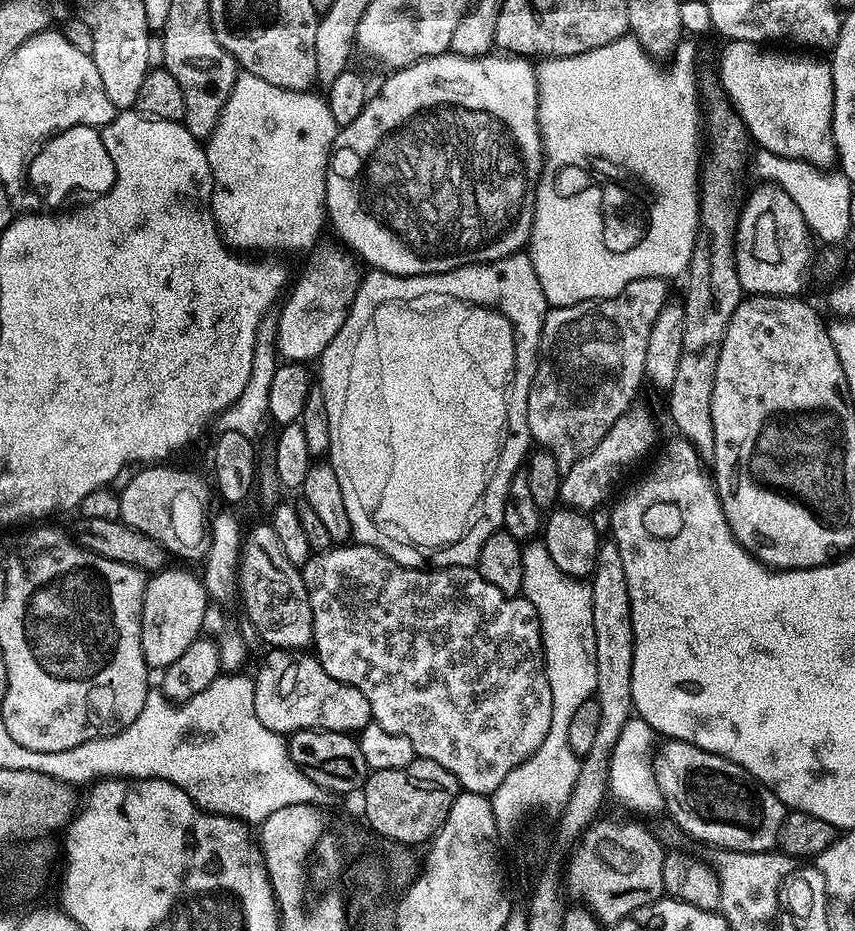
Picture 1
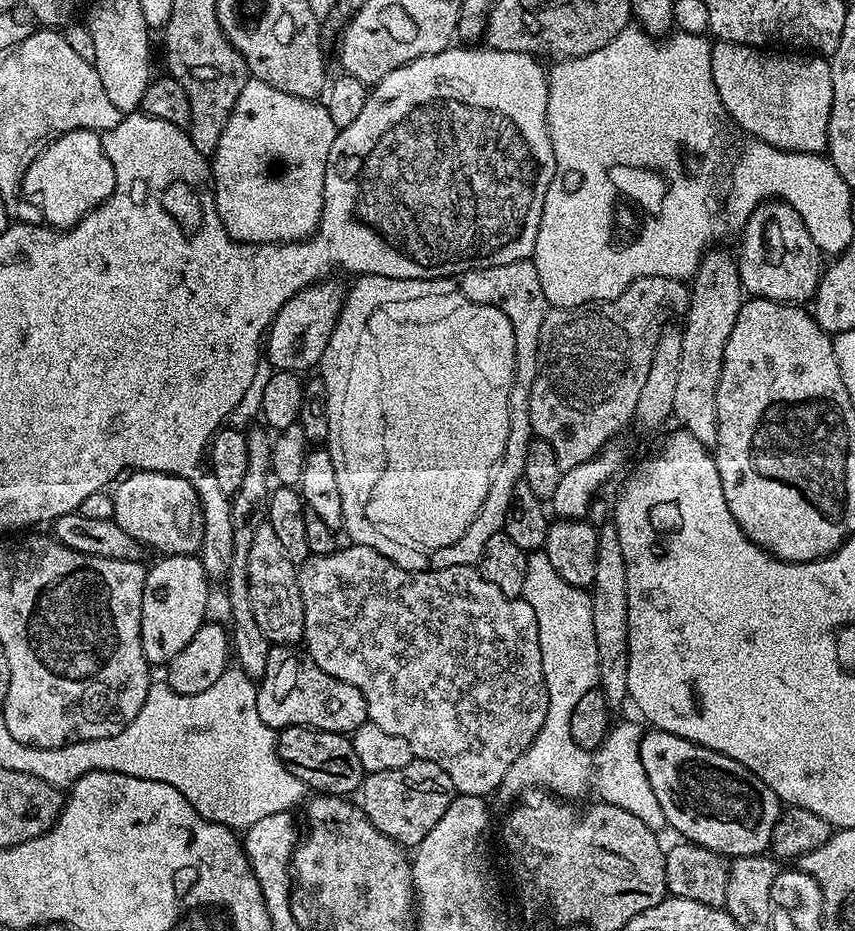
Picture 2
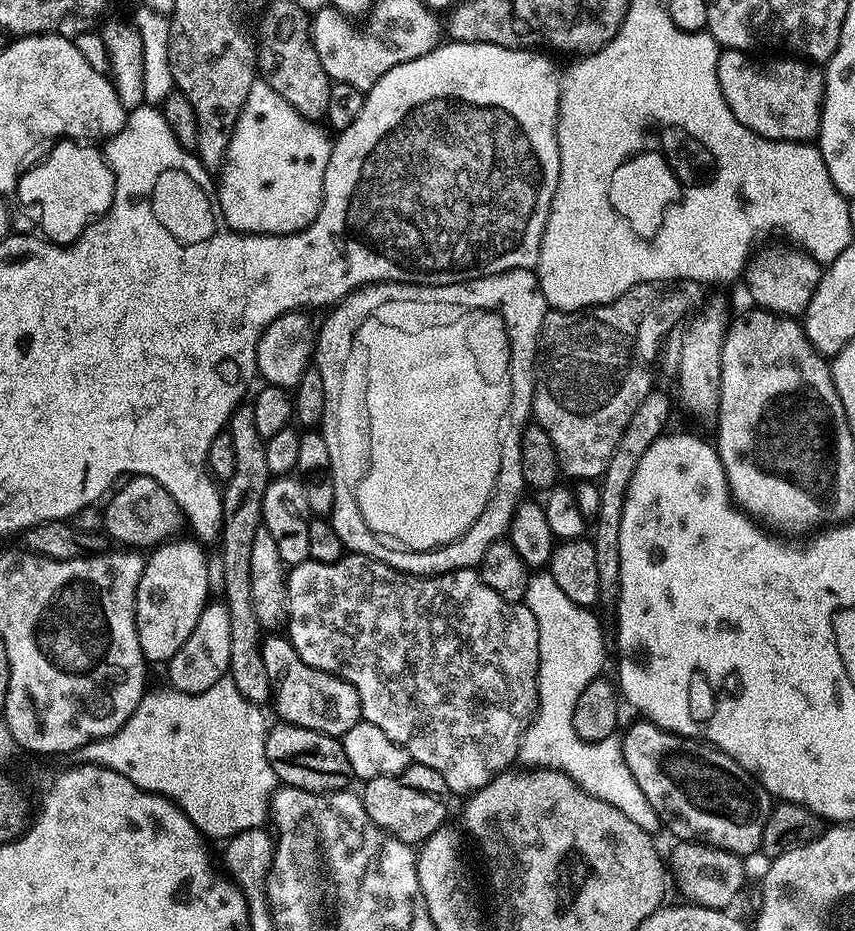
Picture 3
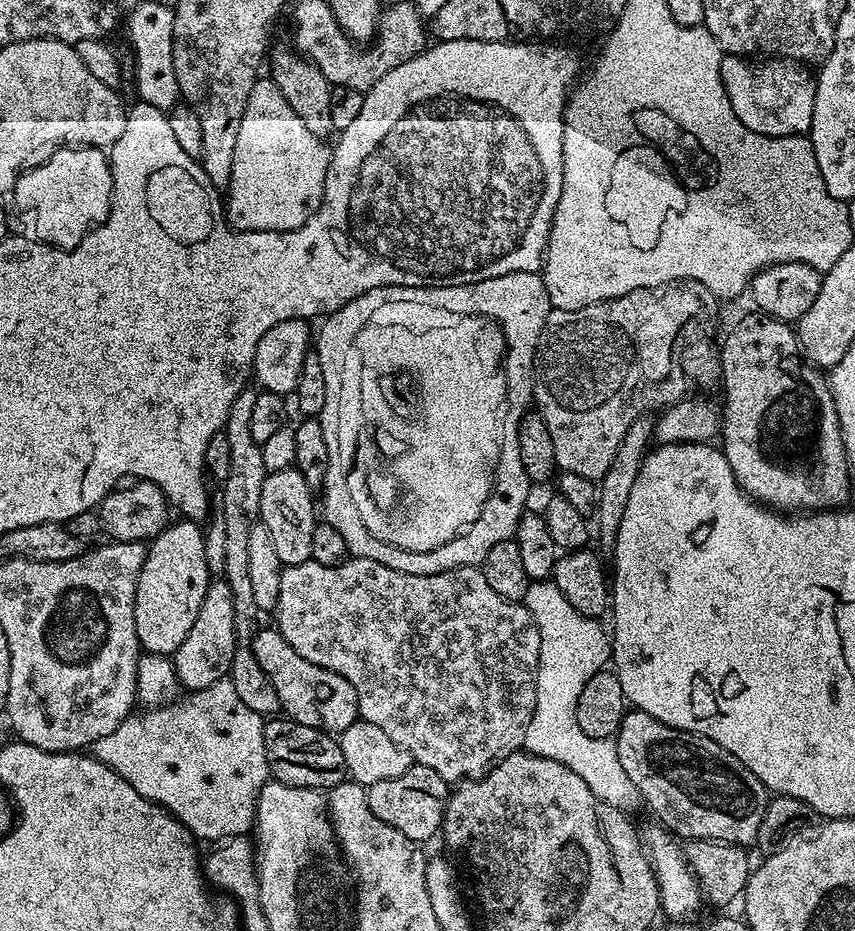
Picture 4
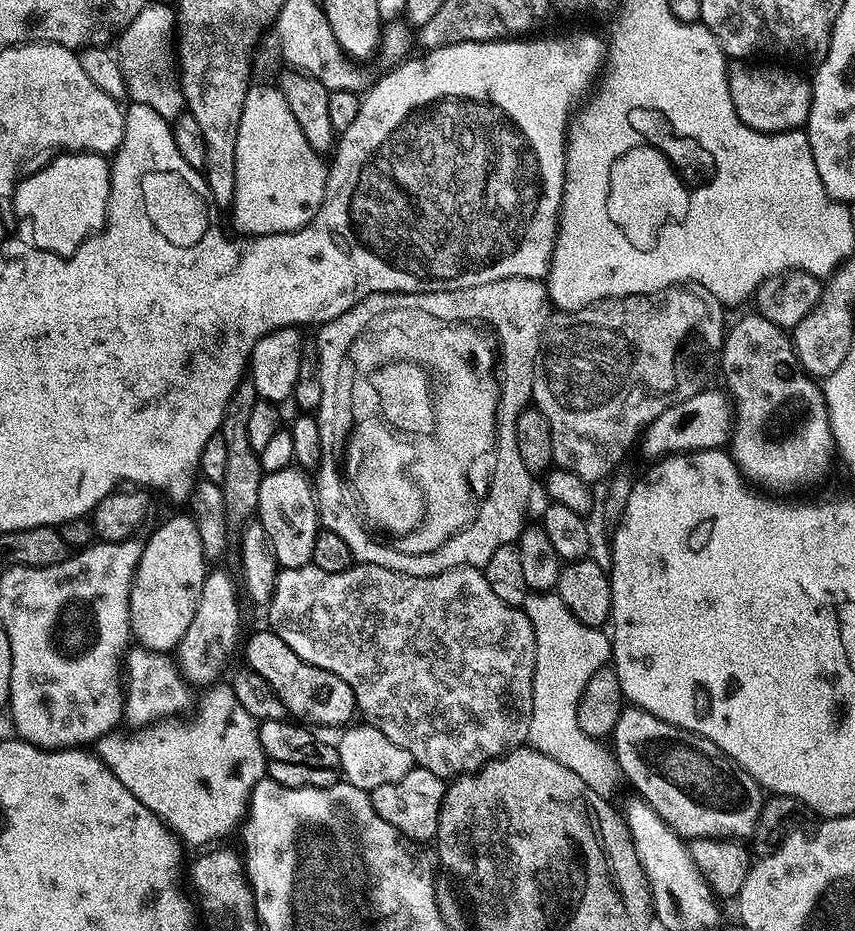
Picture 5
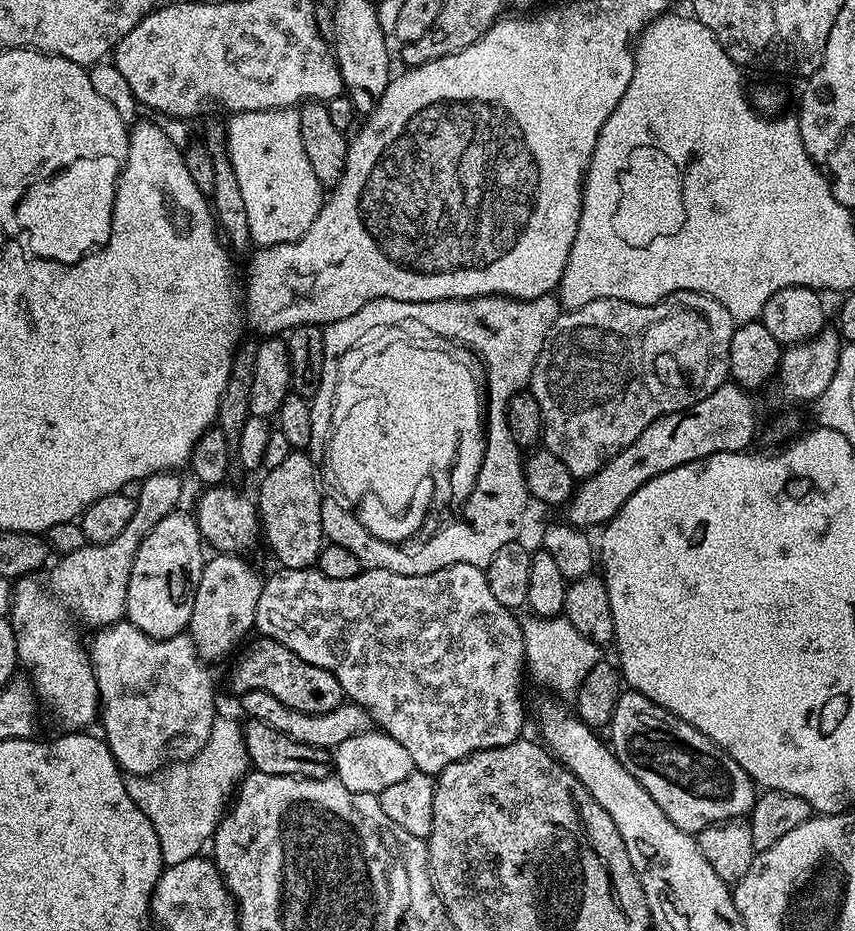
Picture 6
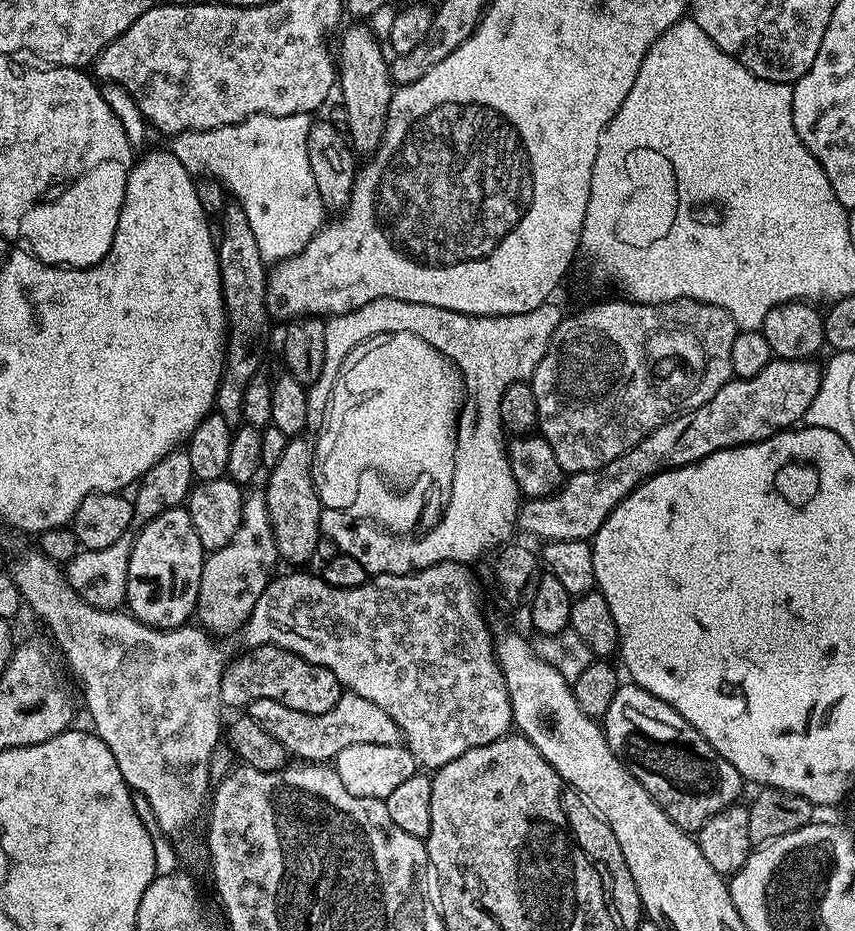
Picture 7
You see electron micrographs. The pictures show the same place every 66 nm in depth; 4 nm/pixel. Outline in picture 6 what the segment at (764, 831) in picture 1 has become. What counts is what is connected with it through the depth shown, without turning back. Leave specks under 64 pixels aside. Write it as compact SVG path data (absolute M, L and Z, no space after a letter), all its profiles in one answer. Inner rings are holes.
M621 691L610 731L610 747L622 766L638 778L678 830L695 834L709 824L722 824L751 813L758 788L736 759L706 734L640 692Z

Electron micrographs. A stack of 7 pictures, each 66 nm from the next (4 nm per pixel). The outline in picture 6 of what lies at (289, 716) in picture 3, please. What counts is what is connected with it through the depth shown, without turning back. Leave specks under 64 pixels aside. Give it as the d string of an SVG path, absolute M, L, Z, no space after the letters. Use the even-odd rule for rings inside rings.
M256 638L256 641L250 644L243 649L244 657L232 672L232 688L236 694L243 694L255 688L265 688L267 692L274 694L274 698L278 698L278 702L299 712L308 712L311 716L332 712L345 699L342 686L334 673L298 658L298 654L282 646L282 642Z

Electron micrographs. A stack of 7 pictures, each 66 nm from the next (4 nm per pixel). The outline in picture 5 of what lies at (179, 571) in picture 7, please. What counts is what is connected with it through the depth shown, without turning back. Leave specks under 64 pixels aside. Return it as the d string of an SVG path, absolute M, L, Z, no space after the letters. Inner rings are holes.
M191 515L172 516L169 520L164 520L152 532L152 537L144 540L144 549L142 550L142 558L136 567L136 573L132 579L132 589L130 590L130 622L132 623L131 635L134 637L135 643L141 648L149 648L152 652L167 652L179 649L182 638L186 634L186 630L190 626L190 622L194 618L194 610L198 610L198 598L202 594L202 582L206 575L206 561L203 556L202 541L199 538L198 526Z

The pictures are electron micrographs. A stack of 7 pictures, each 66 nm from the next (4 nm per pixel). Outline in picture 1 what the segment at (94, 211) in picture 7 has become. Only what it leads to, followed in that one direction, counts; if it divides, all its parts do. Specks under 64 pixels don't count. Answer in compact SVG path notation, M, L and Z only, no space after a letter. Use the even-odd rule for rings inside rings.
M78 126L68 127L64 131L57 132L48 137L40 146L40 151L32 158L32 164L28 168L28 184L36 187L40 191L40 196L44 200L49 200L52 204L60 204L71 192L92 192L88 194L99 194L108 192L116 181L116 171L114 162L110 154L106 154L106 146L102 142L101 131L94 127Z

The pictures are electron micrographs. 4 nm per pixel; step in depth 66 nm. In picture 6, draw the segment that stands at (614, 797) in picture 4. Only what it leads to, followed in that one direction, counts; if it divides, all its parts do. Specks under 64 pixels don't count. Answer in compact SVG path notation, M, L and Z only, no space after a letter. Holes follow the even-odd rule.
M529 615L529 620L523 621L524 654L526 668L540 684L553 688L560 696L575 697L576 687L586 678L586 674L602 659L601 645L590 642L586 634L578 634L574 626L563 615L538 616Z

